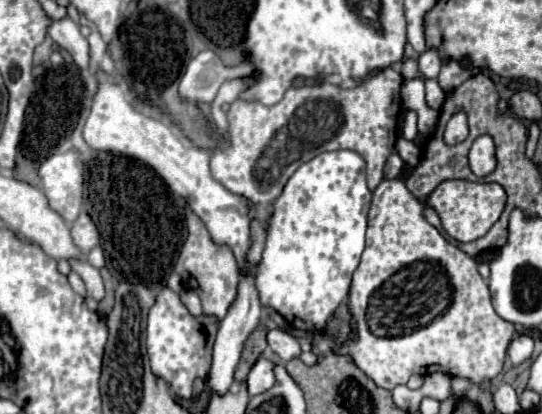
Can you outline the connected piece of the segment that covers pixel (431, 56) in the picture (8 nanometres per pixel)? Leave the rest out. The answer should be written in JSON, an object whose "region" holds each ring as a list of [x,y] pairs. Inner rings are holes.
{"region":[[[434,49],[424,51],[424,53],[418,57],[418,67],[420,67],[420,73],[422,73],[426,79],[436,79],[438,73],[440,73],[440,67],[442,67],[442,61],[440,61],[440,57],[438,57],[438,51],[434,51]]]}

